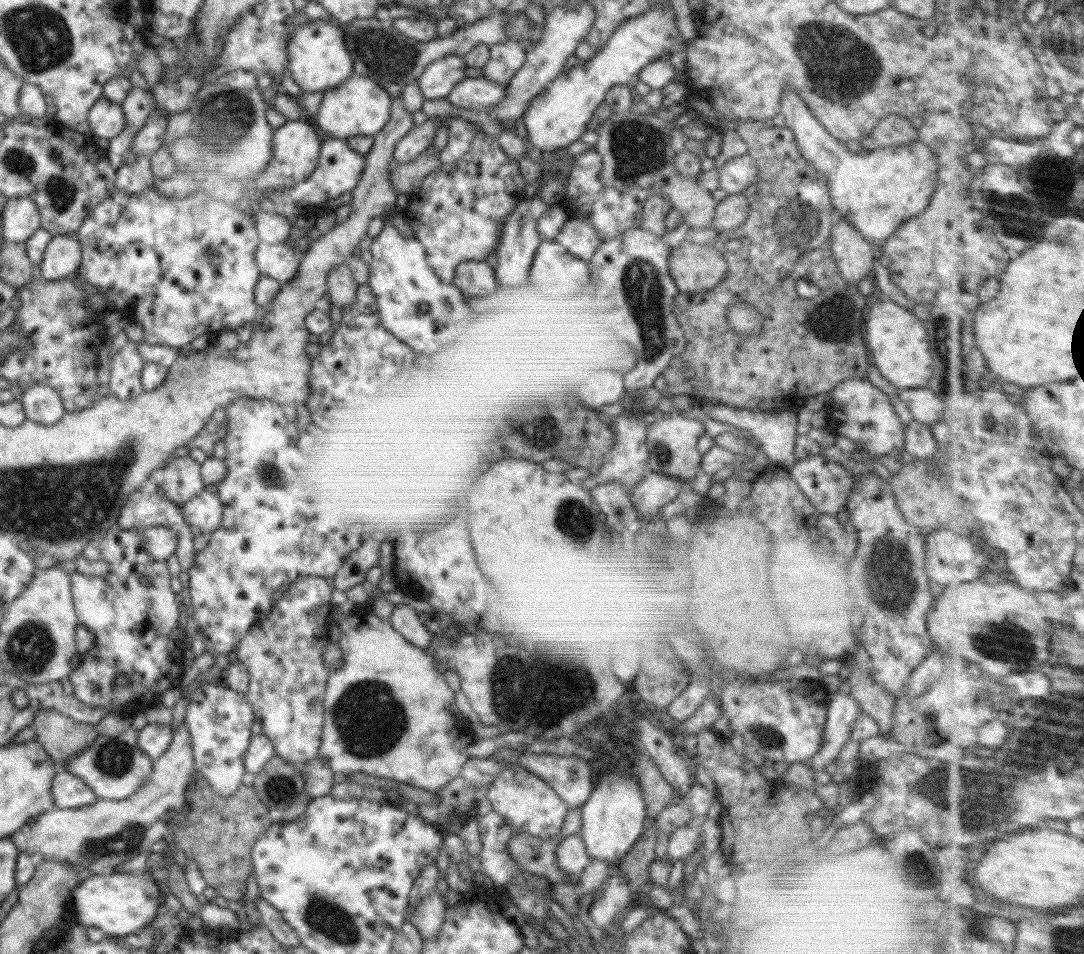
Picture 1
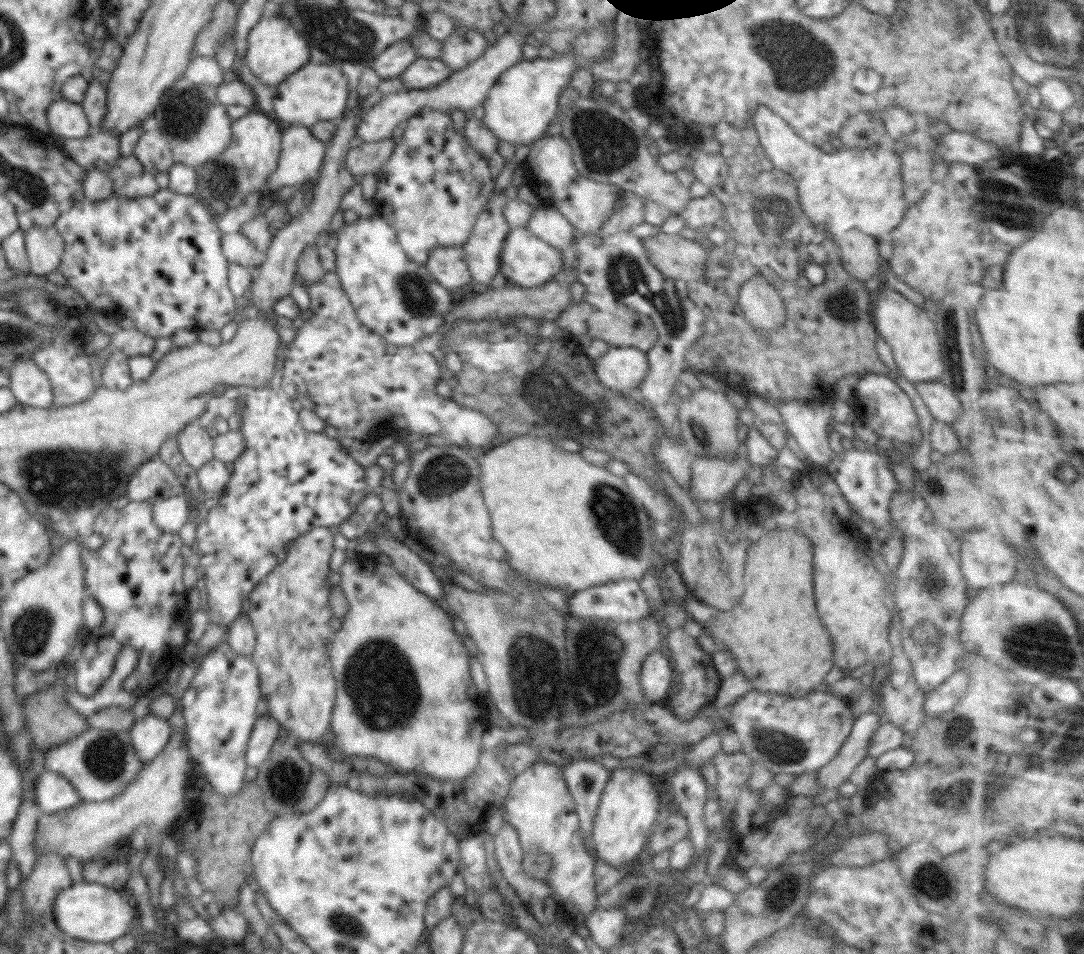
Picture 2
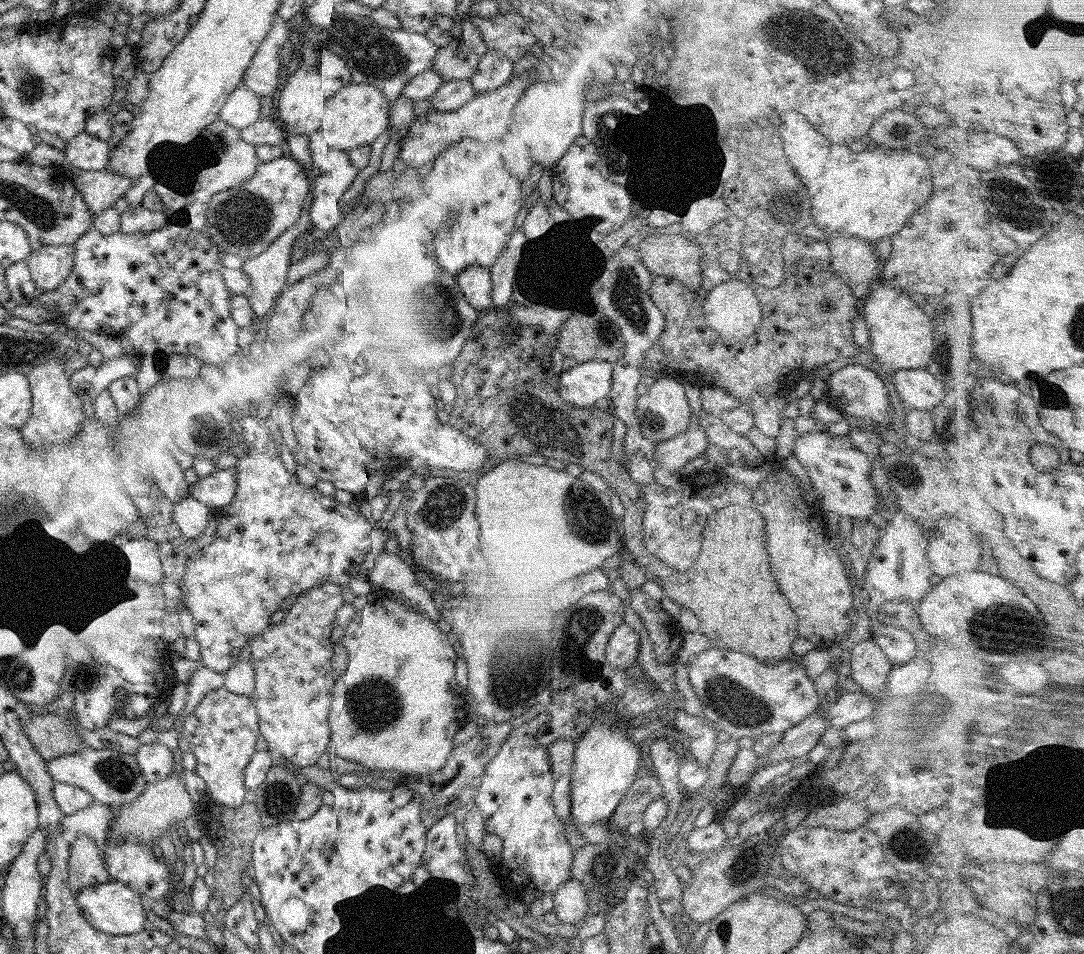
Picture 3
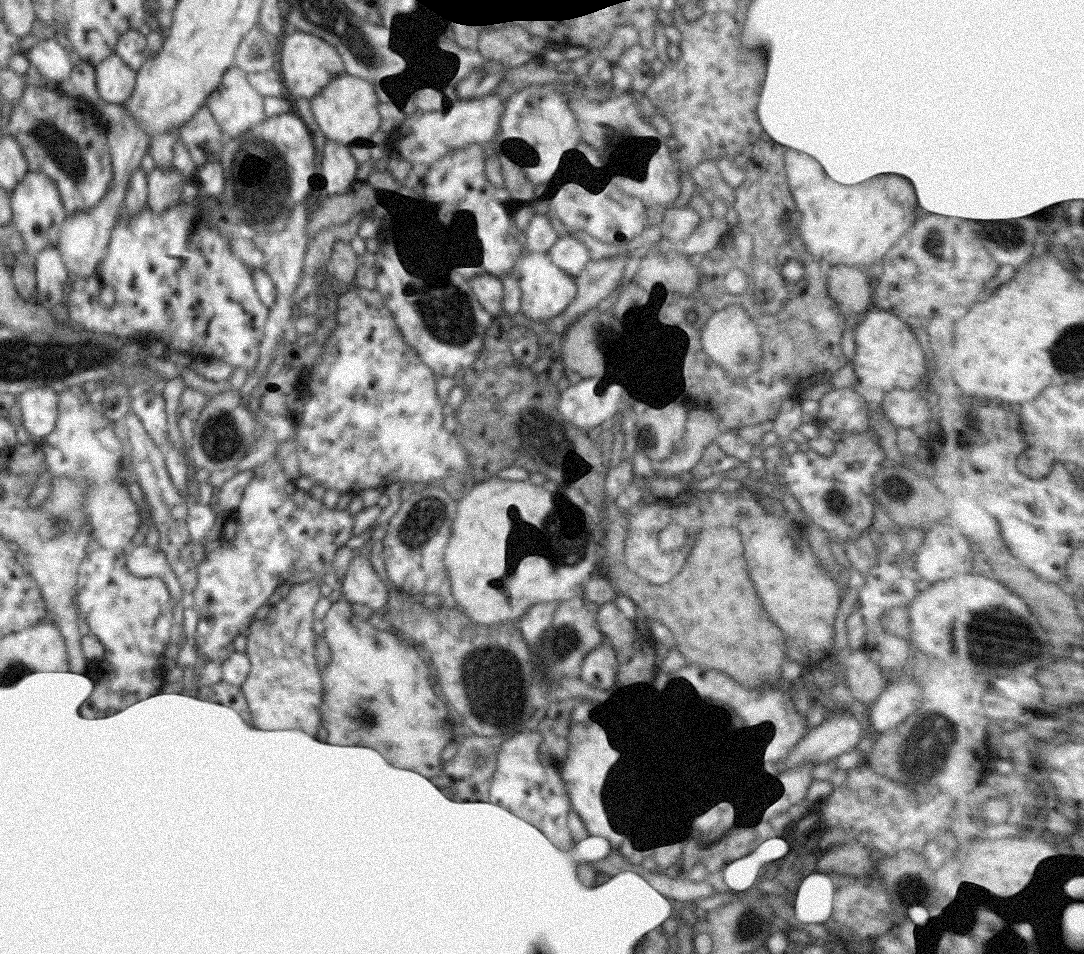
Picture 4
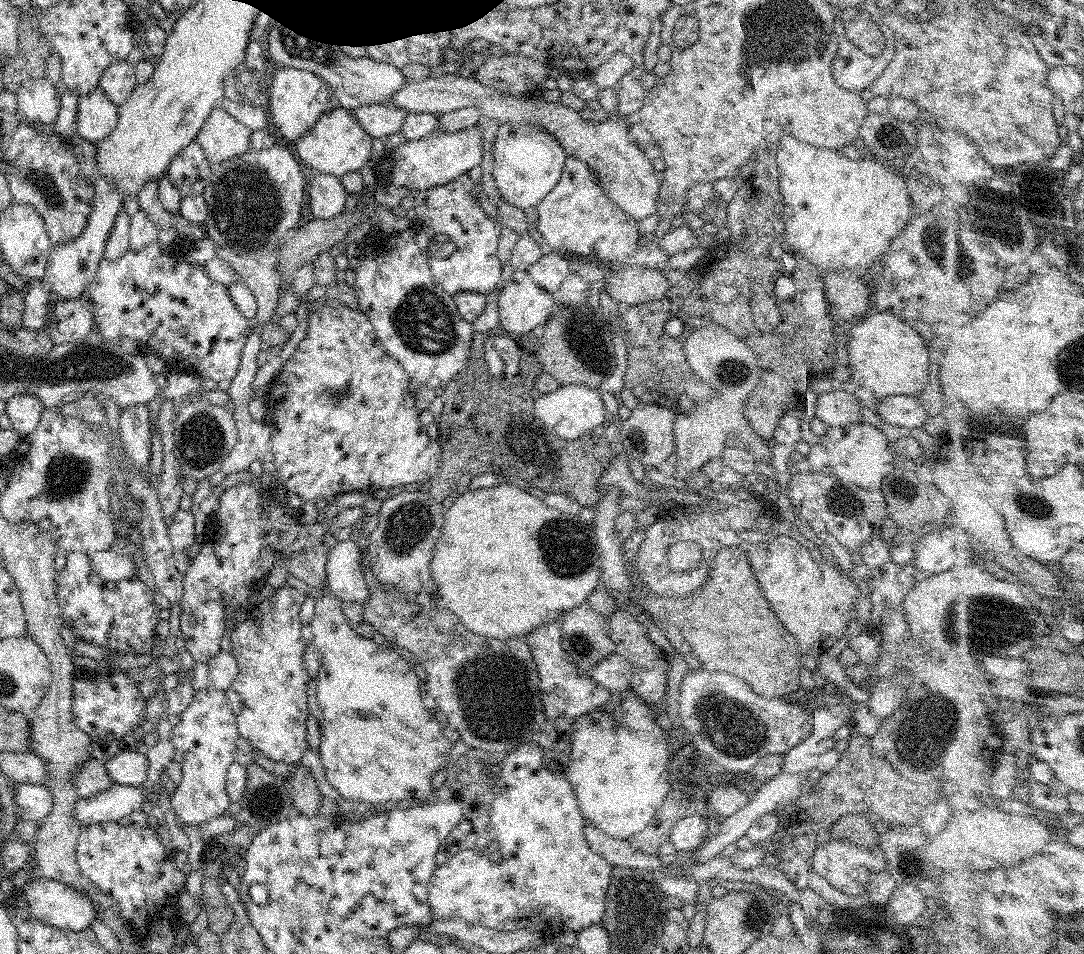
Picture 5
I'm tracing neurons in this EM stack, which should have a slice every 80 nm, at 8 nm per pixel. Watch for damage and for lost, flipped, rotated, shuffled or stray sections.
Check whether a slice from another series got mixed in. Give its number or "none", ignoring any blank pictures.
none

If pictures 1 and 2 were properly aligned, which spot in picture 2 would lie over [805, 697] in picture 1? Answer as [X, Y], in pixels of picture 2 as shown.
[838, 709]

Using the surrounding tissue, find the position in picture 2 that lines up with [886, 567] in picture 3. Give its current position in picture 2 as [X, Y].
[919, 584]

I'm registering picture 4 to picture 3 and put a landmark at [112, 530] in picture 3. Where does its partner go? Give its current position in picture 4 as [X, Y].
[131, 537]

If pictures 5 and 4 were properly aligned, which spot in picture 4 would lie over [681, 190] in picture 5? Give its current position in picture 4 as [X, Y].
[690, 173]

